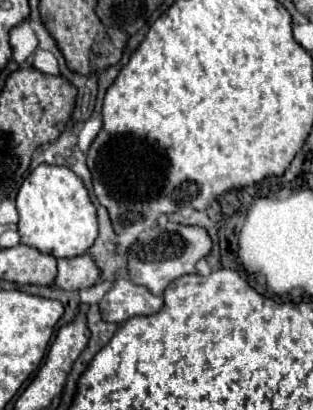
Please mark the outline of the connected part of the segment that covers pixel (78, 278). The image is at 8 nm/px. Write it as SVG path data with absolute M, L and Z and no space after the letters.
M81 254L75 258L57 260L57 280L55 286L61 290L81 290L93 286L101 276L101 270L91 254Z

